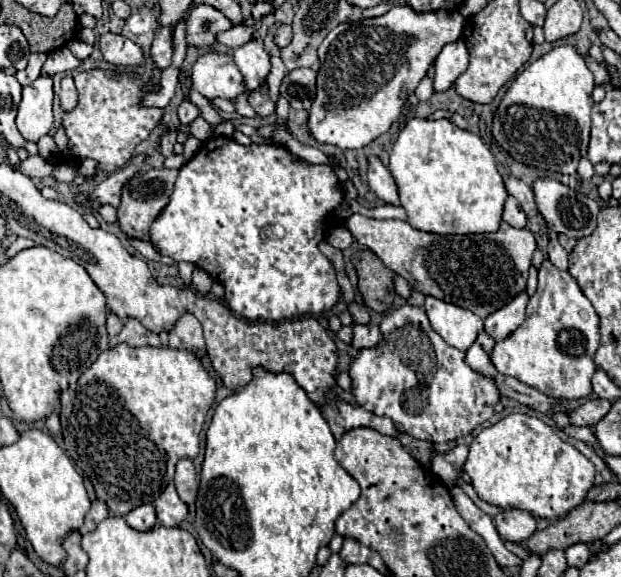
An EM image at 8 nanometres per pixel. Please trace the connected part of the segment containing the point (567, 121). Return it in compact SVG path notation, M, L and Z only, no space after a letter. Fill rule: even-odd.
M557 46L539 60L531 62L507 88L495 116L491 134L497 140L497 144L511 154L513 160L539 168L539 170L551 170L561 174L573 174L577 170L577 164L583 156L587 156L587 144L589 144L589 126L591 126L591 108L593 98L591 92L595 88L593 74L589 72L585 60L573 46Z

